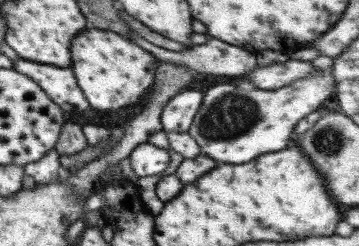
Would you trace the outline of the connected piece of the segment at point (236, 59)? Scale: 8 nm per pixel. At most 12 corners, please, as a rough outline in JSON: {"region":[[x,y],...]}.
{"region":[[129,32],[135,45],[163,62],[241,82],[253,54],[208,38],[179,52]]}

